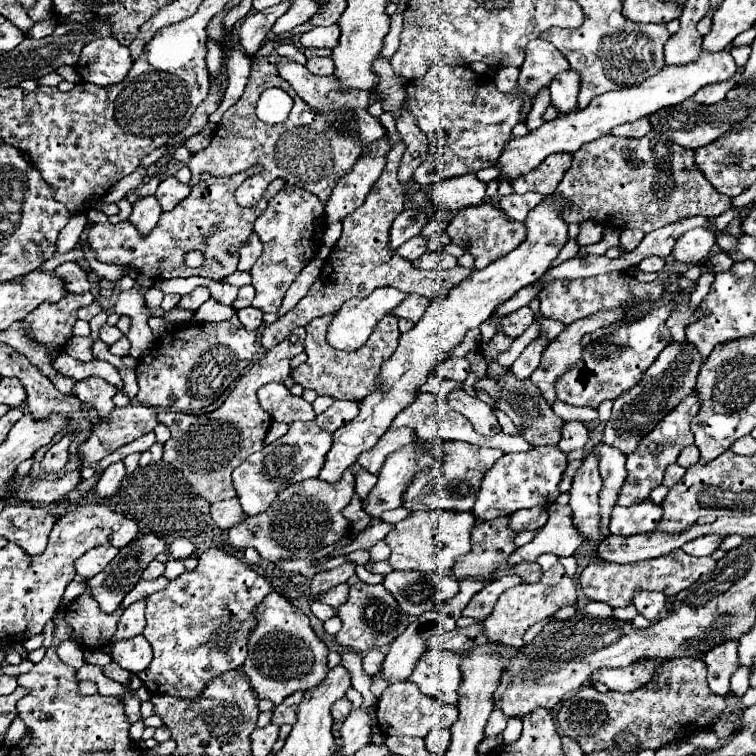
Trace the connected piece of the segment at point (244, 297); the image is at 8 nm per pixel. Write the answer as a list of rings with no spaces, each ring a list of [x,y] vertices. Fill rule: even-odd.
[[[244,285],[244,287],[240,287],[240,293],[238,293],[236,301],[234,301],[234,309],[248,307],[248,305],[252,303],[252,299],[254,299],[254,287],[252,287],[252,285]]]

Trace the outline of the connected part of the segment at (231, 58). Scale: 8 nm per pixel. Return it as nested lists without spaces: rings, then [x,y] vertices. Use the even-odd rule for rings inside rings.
[[[228,49],[226,51],[228,89],[226,89],[226,93],[222,97],[222,105],[218,107],[218,111],[210,115],[212,123],[220,123],[222,115],[226,113],[226,109],[232,107],[240,99],[240,95],[242,95],[242,91],[246,87],[246,79],[250,75],[250,67],[252,67],[252,61],[244,53],[238,53],[236,49]]]

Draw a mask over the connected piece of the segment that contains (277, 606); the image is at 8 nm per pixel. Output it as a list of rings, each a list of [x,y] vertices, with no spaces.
[[[270,593],[254,611],[258,625],[248,641],[248,659],[242,671],[250,677],[250,685],[258,699],[270,699],[280,705],[294,691],[306,691],[316,687],[328,673],[328,647],[312,631],[308,617],[294,607],[286,597]]]

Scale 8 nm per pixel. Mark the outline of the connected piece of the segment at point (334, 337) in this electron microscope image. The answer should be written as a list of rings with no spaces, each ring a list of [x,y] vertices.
[[[380,287],[364,299],[348,299],[344,303],[344,307],[340,307],[338,315],[334,317],[334,321],[328,327],[328,343],[336,349],[342,349],[342,351],[354,351],[354,349],[362,347],[366,343],[366,339],[370,337],[370,333],[374,331],[378,319],[384,317],[386,313],[390,313],[394,307],[398,307],[400,301],[406,297],[408,295],[404,295],[402,291],[396,291],[394,287]]]

